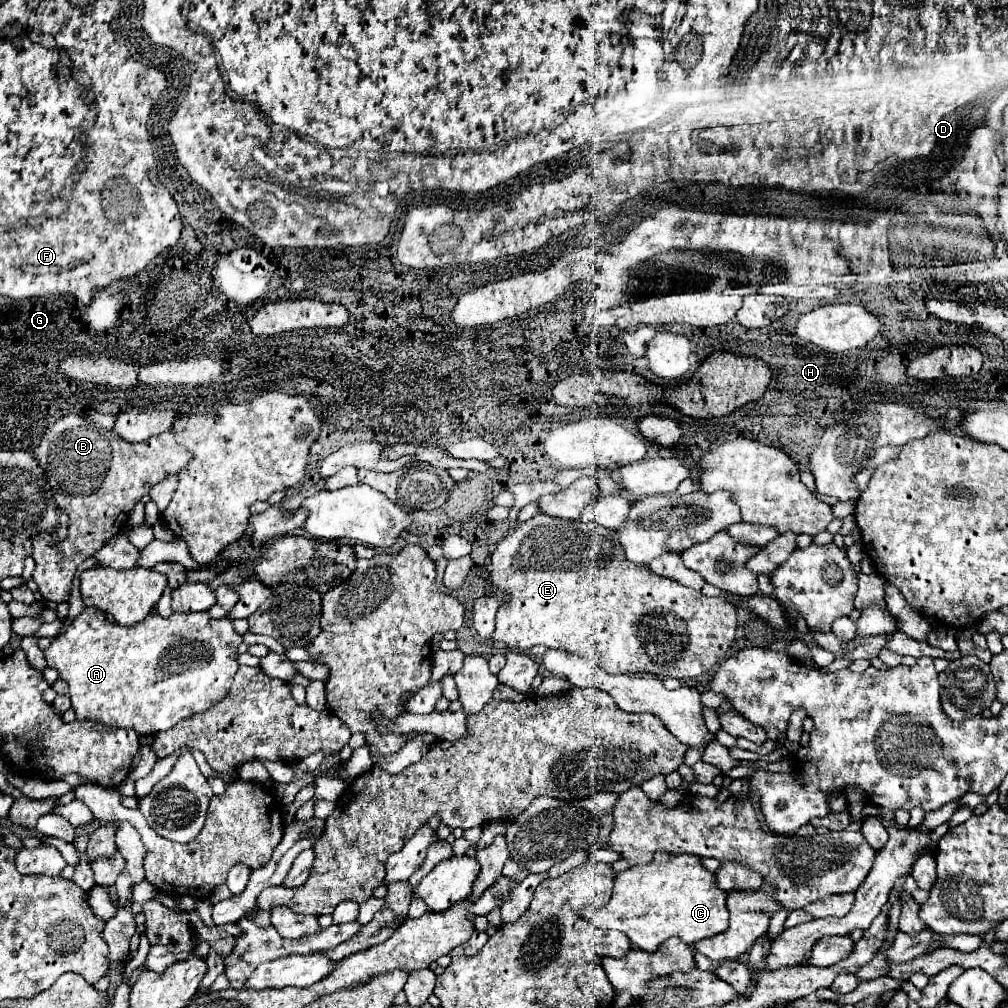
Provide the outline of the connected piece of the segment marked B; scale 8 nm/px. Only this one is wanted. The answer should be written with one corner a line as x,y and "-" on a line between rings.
75,415
59,419
41,439
33,455
45,471
55,503
69,515
65,539
53,541
47,533
41,533
33,541
33,559
37,563
33,581
45,601
57,603
69,601
75,569
85,559
93,557
111,537
121,533
133,505
141,501
153,485
167,475
177,475
193,459
185,447
177,445
173,431
165,431
141,443
125,443
111,429
97,427

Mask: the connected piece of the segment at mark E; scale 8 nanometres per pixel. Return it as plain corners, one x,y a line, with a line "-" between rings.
535,515
533,519
529,519
527,523
521,523
519,529
501,539
499,545
495,547
495,551
491,553
489,559
489,569
491,569
491,579
493,585
497,585
497,589
501,589
503,593
509,595
509,605
507,609
499,609
497,611
497,627
495,627
495,639
499,643
505,643
507,647
515,649
529,649
533,645
545,645
545,647
553,647
553,649
565,649
569,653
577,653
589,659
595,659
607,673
613,675
621,675
621,673
653,673
659,677
675,677
679,681
689,681
695,677
705,675
707,671
711,671
729,651
729,647
735,641
735,631
737,631
737,607
725,599
719,597
705,597
703,593
683,587
681,583
663,577
663,575
655,575
649,573
649,569
645,565
637,565
631,563
621,545
619,545
619,537
611,531
605,529
601,525
595,523
583,523
583,521
565,521
565,519
557,519
557,517
547,517
547,515

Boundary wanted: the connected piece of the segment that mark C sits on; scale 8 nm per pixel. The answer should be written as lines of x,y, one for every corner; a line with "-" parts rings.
657,851
651,863
635,865
615,875
613,895
605,907
597,911
581,909
579,915
601,929
625,933
633,947
651,953
669,937
679,937
693,945
725,931
729,919
725,897
727,893
715,885
713,873
701,865
699,857

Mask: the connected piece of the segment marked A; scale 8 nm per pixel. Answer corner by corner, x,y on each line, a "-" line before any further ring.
85,607
67,631
57,635
43,653
47,667
57,669
61,679
69,683
71,707
79,721
97,721
105,727
137,729
139,735
149,735
167,731
179,721
193,717
193,713
201,713
217,705
229,693
239,669
239,643
241,635
233,631
231,619
211,619
207,613
173,613
167,619
159,613
151,613
137,625
121,627
117,623
109,623
103,617
103,611

